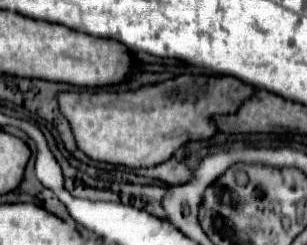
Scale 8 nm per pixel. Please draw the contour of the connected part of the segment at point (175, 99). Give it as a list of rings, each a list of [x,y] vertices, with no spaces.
[[[180,74],[164,84],[140,88],[136,92],[62,92],[58,94],[60,110],[72,124],[76,144],[92,160],[122,164],[130,168],[152,168],[174,156],[174,152],[190,140],[210,140],[216,136],[212,122],[214,114],[234,114],[238,108],[256,94],[256,88],[234,78],[218,74]]]

